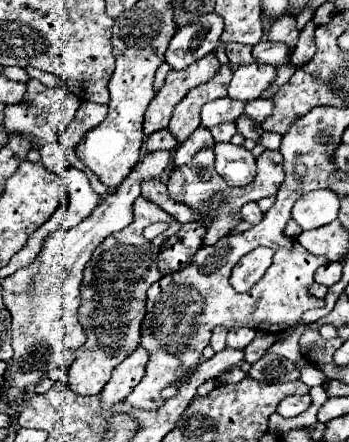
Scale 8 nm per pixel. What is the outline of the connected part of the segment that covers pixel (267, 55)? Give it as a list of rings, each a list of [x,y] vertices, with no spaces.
[[[258,42],[252,50],[256,62],[260,64],[272,64],[272,66],[282,66],[290,62],[290,46],[282,42]]]

